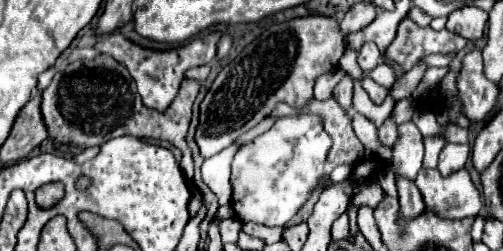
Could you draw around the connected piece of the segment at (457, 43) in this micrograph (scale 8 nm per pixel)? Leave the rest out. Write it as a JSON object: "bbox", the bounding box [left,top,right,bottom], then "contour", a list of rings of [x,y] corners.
{"bbox":[386,18,466,72],"contour":[[[404,18],[398,26],[398,34],[394,38],[394,42],[388,46],[386,50],[386,60],[394,60],[402,72],[410,70],[422,56],[426,56],[433,52],[433,54],[447,54],[451,52],[458,52],[466,46],[466,40],[462,36],[456,36],[454,32],[448,32],[446,28],[436,32],[430,26],[428,28],[420,28],[418,24],[414,24],[410,18]]]}

